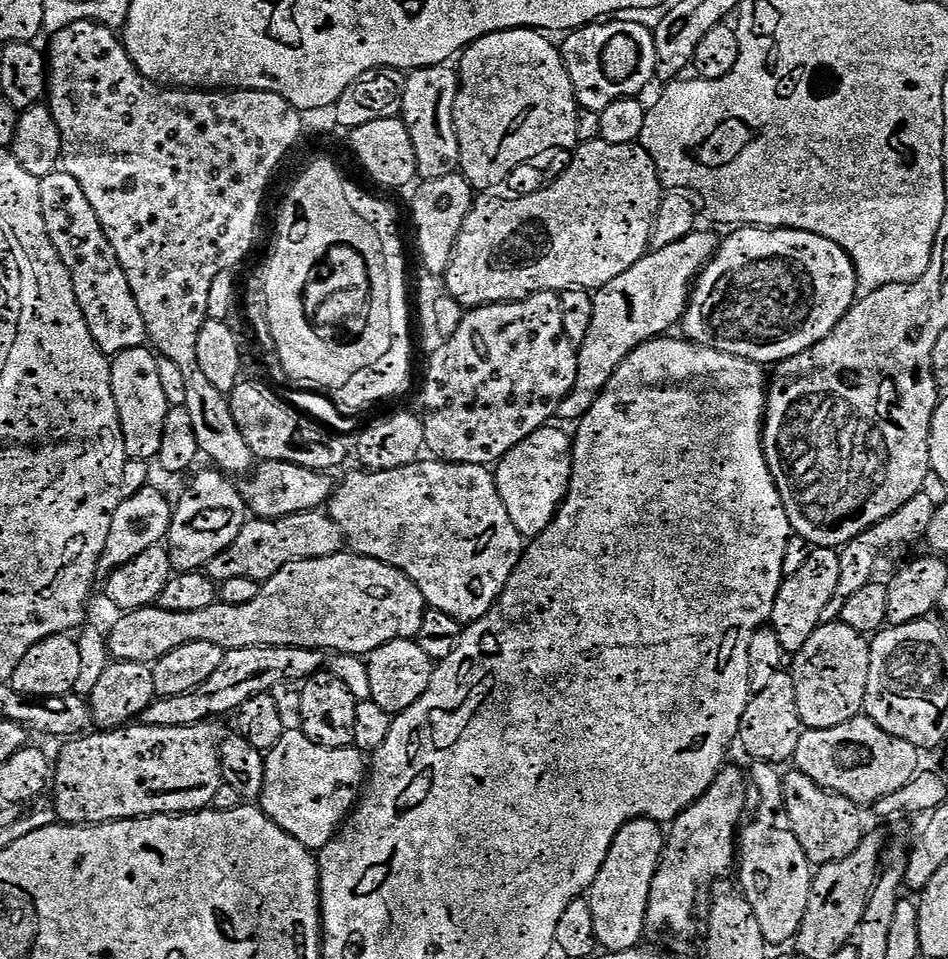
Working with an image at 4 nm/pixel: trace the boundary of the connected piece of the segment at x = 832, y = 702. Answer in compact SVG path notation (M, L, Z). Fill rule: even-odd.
M842 623L821 624L810 642L795 653L796 665L790 668L794 690L798 690L798 714L805 729L833 728L861 715L870 670L870 644L861 633Z

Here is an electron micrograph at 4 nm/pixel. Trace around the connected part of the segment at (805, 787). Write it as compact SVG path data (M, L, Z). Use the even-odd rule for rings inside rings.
M798 770L791 771L783 773L784 805L792 823L792 832L798 838L809 862L814 866L836 864L854 854L866 835L864 820L860 817L861 805L837 792L829 792L827 788L818 786L809 776Z

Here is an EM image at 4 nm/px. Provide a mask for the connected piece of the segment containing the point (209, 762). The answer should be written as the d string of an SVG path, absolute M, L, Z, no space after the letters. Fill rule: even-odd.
M133 722L123 728L96 730L69 739L60 757L54 760L54 811L57 817L65 824L109 824L112 820L187 814L207 809L222 783L218 735L212 726L205 722L185 728L163 728Z

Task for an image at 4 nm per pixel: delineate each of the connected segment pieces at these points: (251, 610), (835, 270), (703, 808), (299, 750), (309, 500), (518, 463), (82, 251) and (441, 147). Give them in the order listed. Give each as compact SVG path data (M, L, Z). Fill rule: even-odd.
M345 550L339 552L336 556L327 556L326 558L318 558L317 560L291 560L286 566L282 566L282 570L278 570L278 574L274 574L268 580L263 581L260 586L258 598L254 598L254 602L246 602L242 606L234 606L233 604L225 604L218 602L214 606L206 606L206 610L190 610L186 614L175 612L174 610L162 610L158 606L150 608L139 608L133 612L126 612L117 615L117 620L113 622L112 629L107 629L107 645L108 655L113 661L125 660L126 662L138 662L139 664L147 664L149 666L161 660L166 654L170 654L170 650L174 650L183 644L190 642L214 642L214 646L225 650L230 648L245 648L246 646L298 646L299 648L318 648L327 650L332 654L344 653L356 657L367 657L374 650L378 650L382 646L386 646L391 640L410 640L419 634L419 627L422 626L423 616L426 611L426 605L422 594L418 590L418 586L414 586L414 582L404 572L400 572L394 566L384 564L381 560L371 560L369 556L358 556L351 551Z
M740 226L732 232L728 237L719 241L719 248L712 255L712 259L698 273L694 283L690 288L690 299L688 307L684 309L682 317L683 335L687 337L693 344L703 344L710 346L719 352L725 352L731 356L737 356L743 360L751 360L753 364L761 366L775 366L782 360L794 358L794 354L802 354L806 350L810 350L810 346L814 346L818 342L822 342L822 338L826 338L834 330L834 326L838 326L838 322L842 322L842 318L852 309L853 304L858 299L858 289L856 286L856 267L852 264L852 259L848 256L846 250L842 250L842 246L838 246L834 242L830 242L826 238L822 238L818 234L810 234L803 232L797 228L762 228L759 226Z
M725 766L720 769L720 773L714 778L714 782L707 788L703 794L698 797L695 802L690 805L681 816L676 817L675 820L671 821L670 827L666 832L666 839L664 842L664 853L660 855L660 865L658 870L654 874L654 882L650 886L650 898L648 899L648 909L646 910L646 922L644 923L645 929L649 933L652 932L673 932L676 936L681 936L682 939L688 940L696 932L696 920L692 915L696 912L696 903L700 900L700 888L708 888L712 883L715 882L719 876L733 875L734 869L738 864L738 829L745 823L746 815L744 811L748 808L748 792L750 796L750 776L747 771L744 772L740 768L731 768L731 766Z
M286 732L264 758L264 785L258 807L302 846L319 850L327 846L366 788L365 753L351 748L327 748L299 732Z
M266 460L257 463L252 474L253 476L245 484L239 485L239 490L244 497L247 511L261 520L277 520L299 512L323 509L334 492L334 480L332 484L331 475L315 472L302 466L294 466L290 462Z
M545 426L538 429L530 438L518 442L495 465L494 475L502 506L510 514L510 522L525 538L535 538L552 524L561 504L568 496L572 484L573 437L560 428Z
M63 170L41 176L39 182L46 234L72 275L74 294L94 342L109 358L115 358L126 350L145 347L149 338L146 322L142 322L142 310L138 310L138 302L134 302L118 254L114 254L114 246L110 246L102 222L98 222L98 214L94 214L94 206L90 206L82 186L78 186L77 180Z
M451 67L417 68L407 73L404 81L404 97L400 111L410 142L414 148L416 170L421 181L446 178L460 167L460 151L456 129L451 119L440 117L440 103L444 100L444 87L455 85L457 73Z

